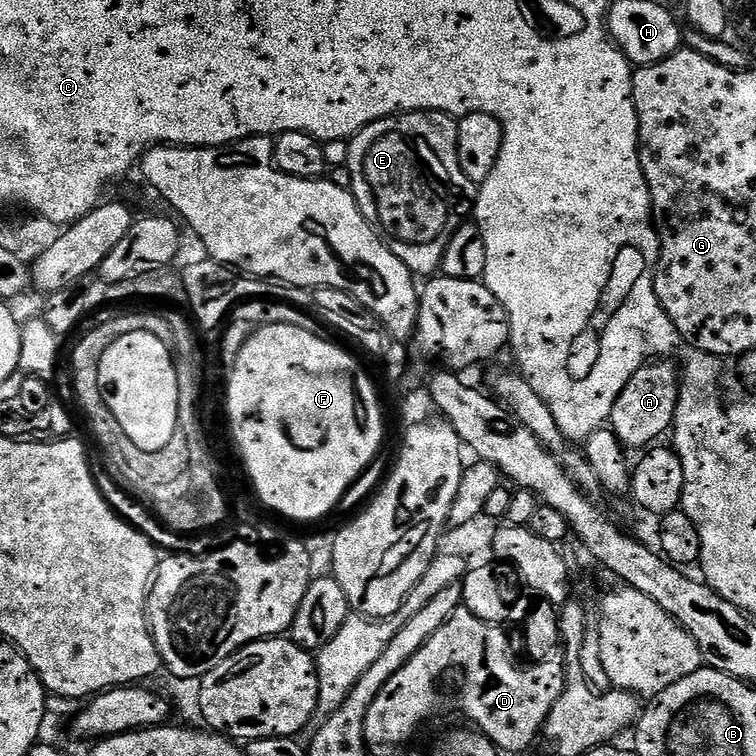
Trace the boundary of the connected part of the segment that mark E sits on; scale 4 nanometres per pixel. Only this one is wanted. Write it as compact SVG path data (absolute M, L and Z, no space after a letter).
M406 112L395 116L387 116L385 120L375 120L373 124L367 124L361 132L357 132L355 136L351 137L348 145L346 172L352 175L350 191L353 198L356 199L360 213L366 218L366 222L372 227L374 234L378 234L378 238L385 246L417 277L424 276L423 278L428 278L433 274L439 273L440 263L450 238L459 230L461 224L465 223L473 215L476 193L478 191L478 185L470 182L470 178L466 178L466 174L462 174L462 166L458 162L457 117L447 116L445 112Z

